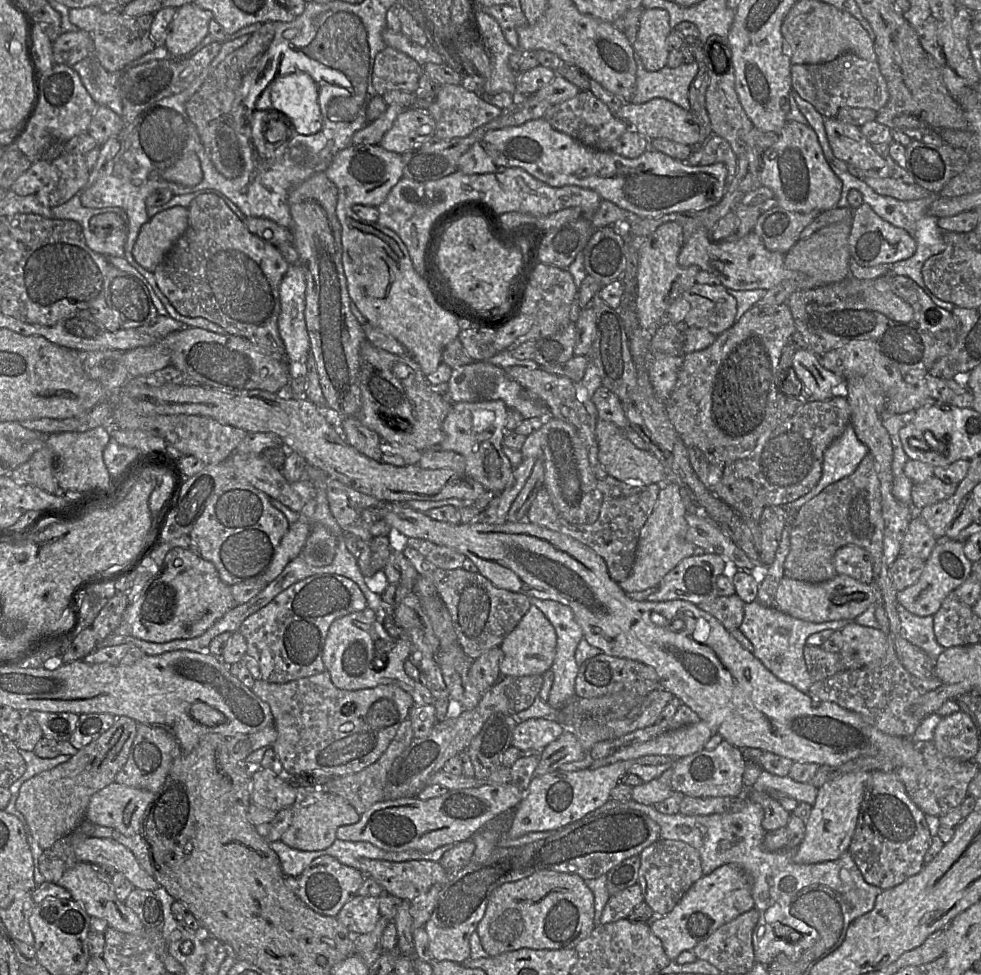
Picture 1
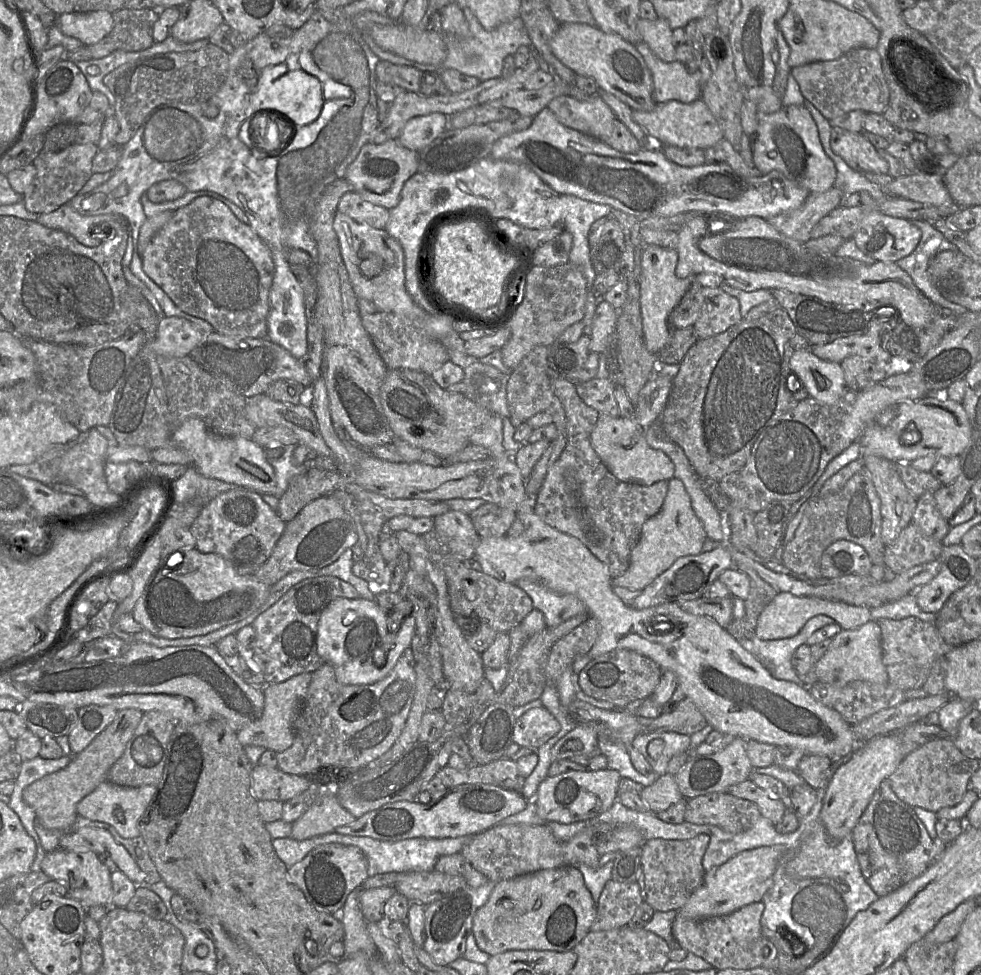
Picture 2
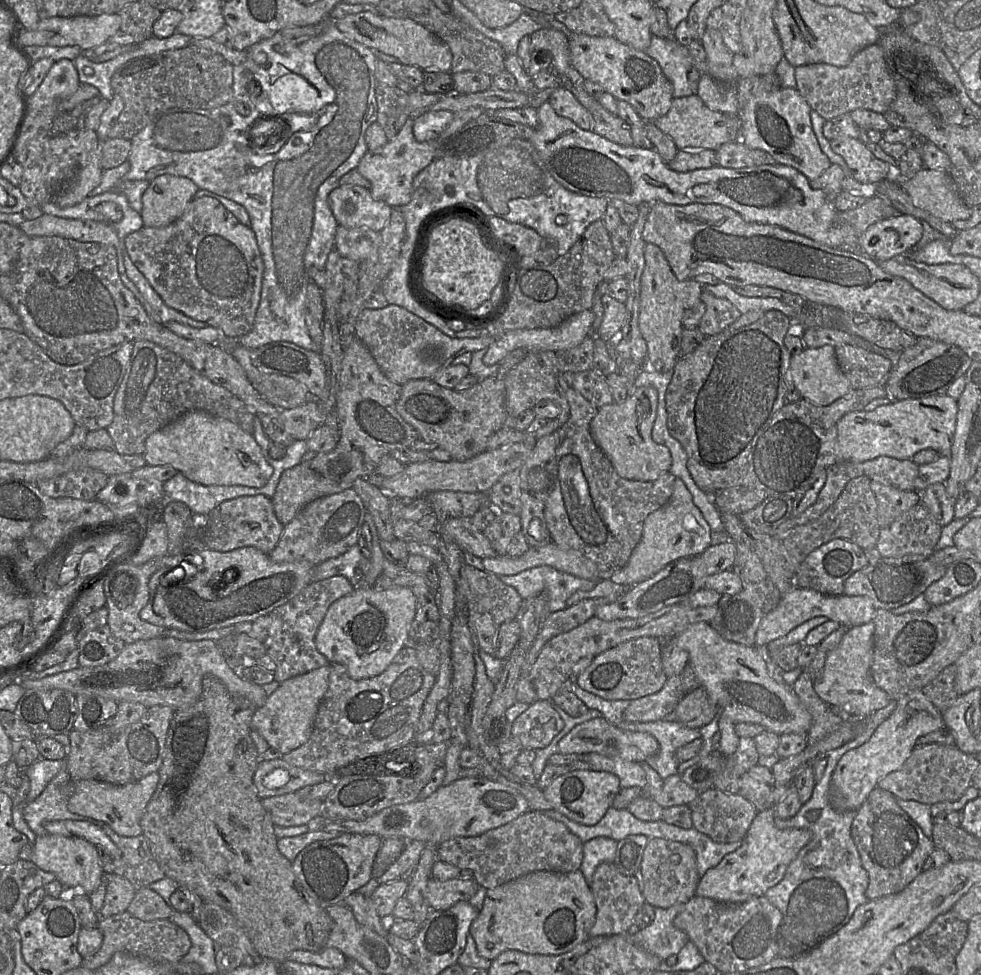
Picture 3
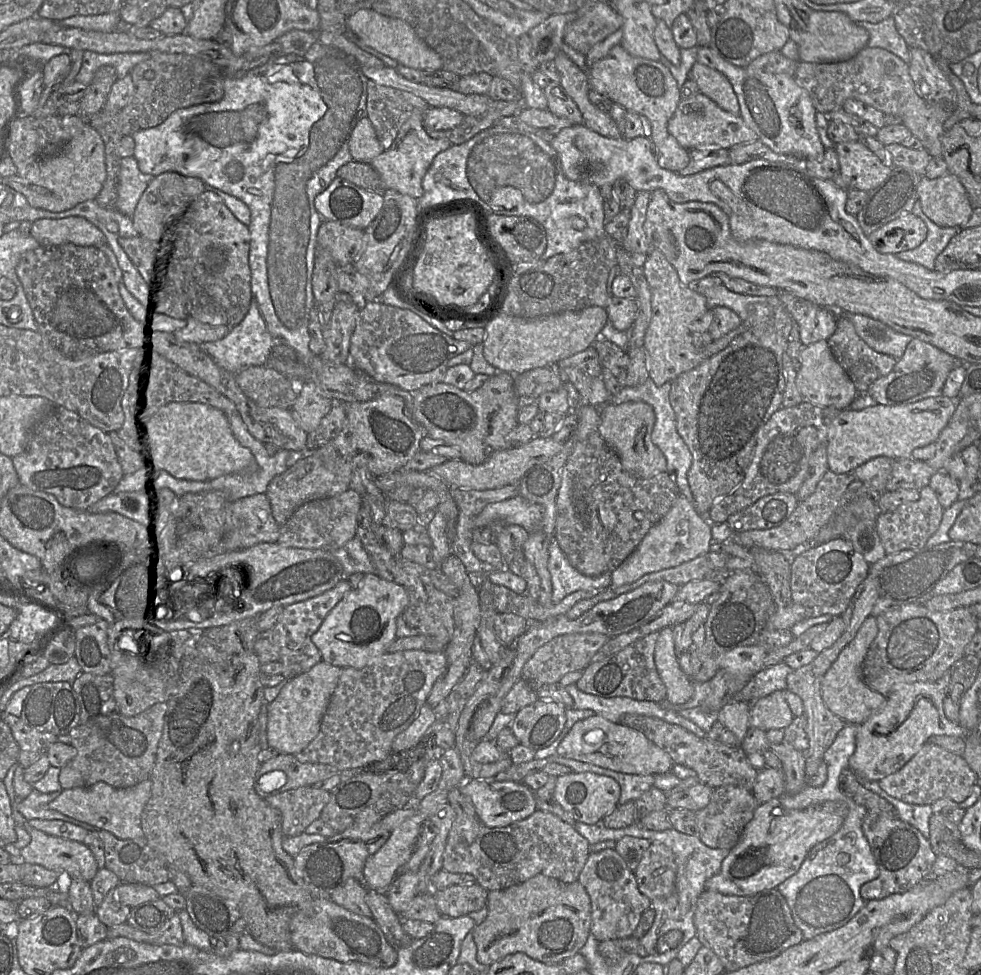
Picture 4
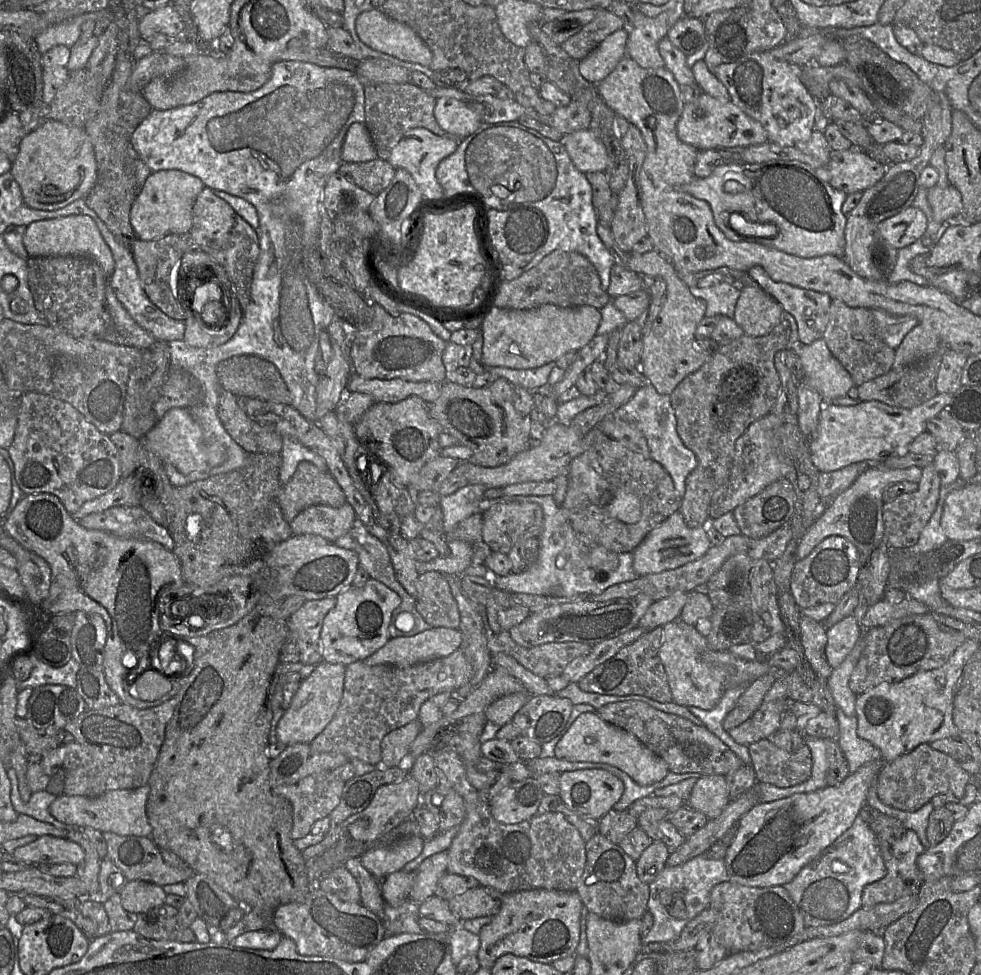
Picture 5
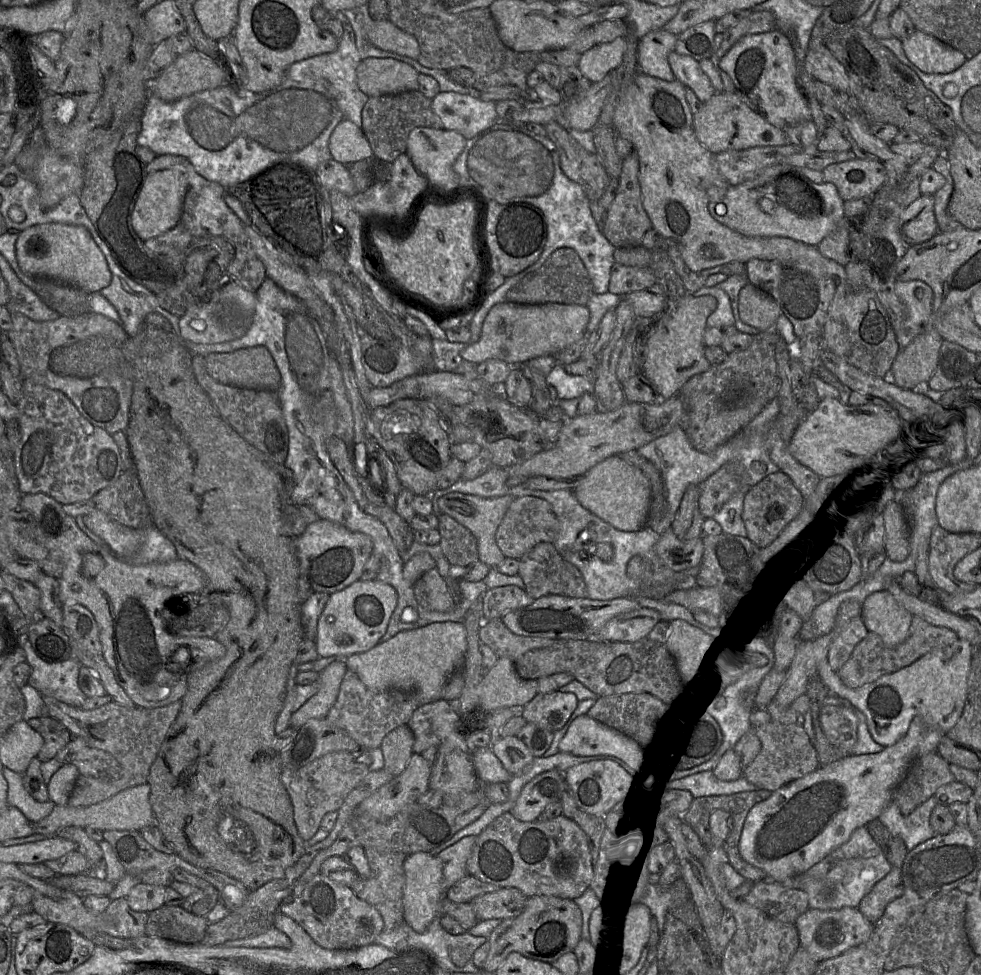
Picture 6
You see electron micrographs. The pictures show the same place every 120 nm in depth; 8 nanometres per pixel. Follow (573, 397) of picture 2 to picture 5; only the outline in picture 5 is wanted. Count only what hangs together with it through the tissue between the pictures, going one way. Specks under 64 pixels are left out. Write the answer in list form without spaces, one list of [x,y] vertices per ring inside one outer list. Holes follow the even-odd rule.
[[[597,427],[584,433],[584,438],[586,451],[574,458],[569,465],[568,486],[561,506],[576,532],[591,537],[610,551],[616,553],[633,552],[655,527],[679,510],[682,499],[676,493],[670,474],[657,461],[628,449],[620,442],[607,437]],[[619,490],[630,491],[638,496],[641,503],[641,517],[638,522],[627,524],[609,515],[607,506]]]

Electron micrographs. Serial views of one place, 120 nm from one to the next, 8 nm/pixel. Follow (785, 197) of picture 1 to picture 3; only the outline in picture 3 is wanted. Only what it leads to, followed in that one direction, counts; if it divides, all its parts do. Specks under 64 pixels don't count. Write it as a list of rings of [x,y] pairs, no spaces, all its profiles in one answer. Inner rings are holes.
[[[781,88],[755,96],[739,111],[741,139],[752,149],[769,153],[777,163],[796,168],[814,180],[832,162],[822,151],[811,122],[812,108],[797,88]]]

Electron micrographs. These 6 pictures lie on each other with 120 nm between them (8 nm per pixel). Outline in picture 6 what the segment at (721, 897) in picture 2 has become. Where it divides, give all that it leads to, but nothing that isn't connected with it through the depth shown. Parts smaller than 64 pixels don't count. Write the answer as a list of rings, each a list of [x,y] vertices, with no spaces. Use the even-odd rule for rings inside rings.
[[[915,717],[906,734],[895,744],[884,747],[881,752],[843,757],[772,792],[769,798],[755,804],[747,814],[739,842],[741,857],[761,869],[766,879],[774,882],[782,883],[804,874],[846,843],[857,828],[866,827],[872,820],[879,819],[892,802],[894,789],[905,778],[912,763],[927,753],[937,752],[943,735],[946,734],[928,726],[920,717]]]

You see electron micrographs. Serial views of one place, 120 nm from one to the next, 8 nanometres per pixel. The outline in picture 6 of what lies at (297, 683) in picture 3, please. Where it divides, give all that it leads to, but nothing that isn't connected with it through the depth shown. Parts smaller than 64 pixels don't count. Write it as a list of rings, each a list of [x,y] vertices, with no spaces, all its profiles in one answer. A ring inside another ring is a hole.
[[[335,661],[320,672],[317,682],[319,689],[297,711],[293,711],[290,726],[299,729],[311,719],[327,717],[334,705],[341,682],[347,671],[344,661]]]

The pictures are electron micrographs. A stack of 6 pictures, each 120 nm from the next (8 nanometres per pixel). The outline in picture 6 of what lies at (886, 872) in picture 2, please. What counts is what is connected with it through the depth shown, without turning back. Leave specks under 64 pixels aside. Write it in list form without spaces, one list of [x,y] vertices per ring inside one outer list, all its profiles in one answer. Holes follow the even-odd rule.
[[[892,867],[891,871],[866,894],[858,909],[873,924],[883,915],[886,906],[903,894],[902,868]]]

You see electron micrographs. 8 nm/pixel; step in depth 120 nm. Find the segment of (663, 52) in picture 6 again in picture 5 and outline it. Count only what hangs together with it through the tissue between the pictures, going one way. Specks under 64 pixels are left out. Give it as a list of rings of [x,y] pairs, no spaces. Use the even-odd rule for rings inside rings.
[[[633,7],[633,28],[626,43],[626,55],[642,68],[663,68],[665,62],[659,52],[659,42],[667,37],[669,27],[665,14],[648,17]]]

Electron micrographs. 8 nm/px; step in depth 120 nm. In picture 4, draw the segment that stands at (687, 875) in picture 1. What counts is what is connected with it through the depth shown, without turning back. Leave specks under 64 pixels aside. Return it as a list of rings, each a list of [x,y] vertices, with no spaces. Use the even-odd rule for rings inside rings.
[[[651,842],[634,874],[639,891],[653,900],[665,898],[674,892],[676,871],[672,850],[663,843]]]

